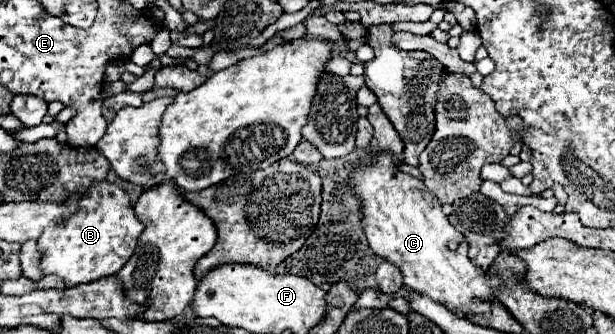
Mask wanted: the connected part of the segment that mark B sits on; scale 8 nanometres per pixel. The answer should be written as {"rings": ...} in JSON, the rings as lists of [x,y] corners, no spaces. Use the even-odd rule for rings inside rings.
{"rings":[[[107,181],[91,183],[91,187],[81,195],[81,207],[77,207],[77,211],[69,219],[65,219],[65,223],[53,223],[53,227],[47,227],[47,231],[37,239],[39,249],[43,253],[41,271],[45,275],[53,273],[57,277],[63,277],[67,287],[91,283],[105,275],[115,275],[133,255],[143,227],[145,225],[133,213],[129,195],[121,187],[117,187],[115,183],[107,183]]]}

